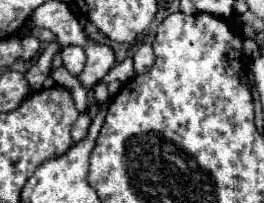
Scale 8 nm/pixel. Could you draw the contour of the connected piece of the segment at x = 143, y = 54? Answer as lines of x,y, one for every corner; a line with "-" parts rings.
142,44
136,54
134,54
134,72
136,74
144,74
152,68
152,62
154,62
154,52
152,52
152,46
150,44

